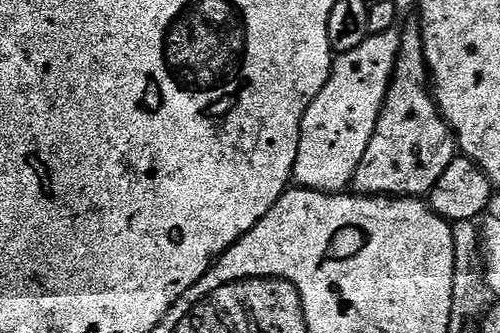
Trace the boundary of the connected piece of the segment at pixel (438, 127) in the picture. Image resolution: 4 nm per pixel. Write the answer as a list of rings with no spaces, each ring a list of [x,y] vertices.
[[[420,25],[404,27],[393,79],[389,81],[375,136],[371,136],[371,144],[367,144],[367,152],[353,177],[352,189],[370,196],[421,198],[435,188],[439,176],[447,172],[447,164],[458,154],[457,139],[433,101]]]

